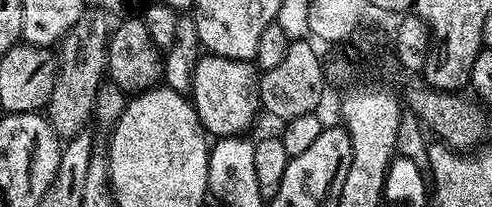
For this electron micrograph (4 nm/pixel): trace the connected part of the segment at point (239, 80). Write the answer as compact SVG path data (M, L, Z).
M210 53L199 58L192 73L189 95L208 136L239 137L247 133L254 125L255 118L261 115L260 78L254 62L245 59L226 59Z

